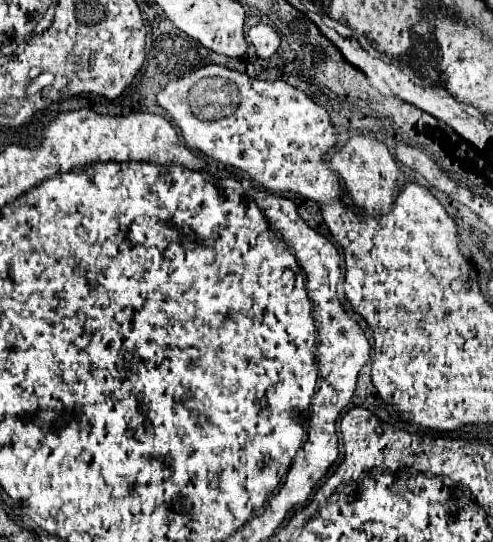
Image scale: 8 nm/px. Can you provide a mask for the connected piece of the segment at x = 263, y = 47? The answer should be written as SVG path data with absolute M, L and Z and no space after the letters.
M256 24L256 26L252 26L248 30L248 38L254 44L256 54L260 58L264 58L264 60L270 58L278 50L278 46L280 46L280 38L278 38L276 30L272 26L268 26L268 24Z

